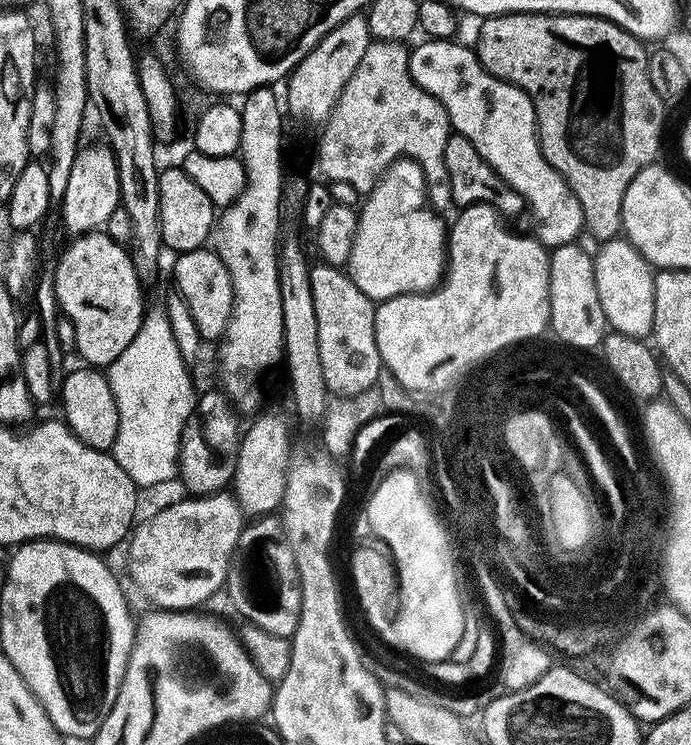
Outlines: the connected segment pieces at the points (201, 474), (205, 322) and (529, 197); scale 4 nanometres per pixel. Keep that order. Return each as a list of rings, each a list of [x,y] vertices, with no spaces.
[[[214,388],[197,397],[192,414],[184,423],[179,444],[178,476],[191,495],[208,496],[223,491],[235,479],[242,439],[242,424],[240,428],[238,418],[235,405],[223,391]]]
[[[207,247],[189,252],[181,252],[175,257],[176,265],[172,268],[172,276],[176,279],[175,291],[182,294],[186,306],[190,306],[190,315],[194,318],[194,326],[198,326],[201,341],[219,341],[223,337],[232,317],[234,306],[234,286],[230,270],[224,265],[219,251],[208,252]]]
[[[425,39],[410,52],[412,74],[416,77],[416,83],[436,99],[446,110],[448,120],[452,124],[452,131],[457,136],[464,136],[472,143],[474,150],[484,156],[484,160],[506,183],[522,194],[525,205],[530,209],[530,216],[536,219],[536,232],[541,244],[551,250],[563,244],[575,244],[581,238],[580,232],[585,231],[584,211],[568,183],[546,162],[540,145],[540,129],[536,127],[536,111],[532,100],[518,86],[508,84],[505,80],[499,80],[497,76],[490,75],[480,64],[475,51],[464,44],[456,44],[451,40]]]

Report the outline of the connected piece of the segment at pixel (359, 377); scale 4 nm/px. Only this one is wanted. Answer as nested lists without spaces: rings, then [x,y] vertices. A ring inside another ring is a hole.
[[[323,262],[310,268],[310,286],[314,294],[314,315],[318,322],[318,353],[329,393],[354,396],[377,387],[382,365],[378,354],[378,338],[374,334],[377,301],[371,300],[352,281],[344,268]]]

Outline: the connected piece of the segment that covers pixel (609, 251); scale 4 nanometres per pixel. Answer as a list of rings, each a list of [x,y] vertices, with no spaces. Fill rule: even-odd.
[[[627,239],[606,240],[599,245],[600,253],[595,253],[598,299],[608,319],[611,331],[627,336],[648,338],[652,336],[654,322],[654,275],[653,265],[649,264],[633,244]]]

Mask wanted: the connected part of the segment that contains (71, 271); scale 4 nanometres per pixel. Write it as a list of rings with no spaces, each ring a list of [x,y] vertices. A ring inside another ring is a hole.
[[[106,231],[85,232],[71,243],[56,264],[56,300],[60,303],[59,311],[74,322],[75,351],[80,352],[84,359],[81,361],[104,370],[134,342],[144,320],[142,281],[136,272],[133,253]]]

